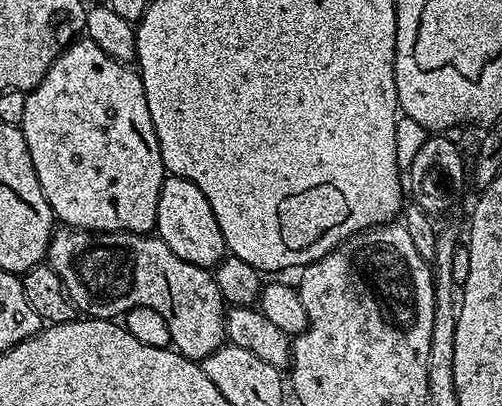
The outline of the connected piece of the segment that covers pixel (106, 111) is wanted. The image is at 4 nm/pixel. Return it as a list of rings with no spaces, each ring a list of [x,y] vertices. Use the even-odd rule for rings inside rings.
[[[87,38],[77,39],[75,42],[68,45],[63,52],[57,56],[54,63],[50,66],[50,70],[46,74],[46,78],[42,78],[42,82],[38,82],[38,86],[33,88],[31,92],[26,95],[26,114],[22,114],[22,122],[19,128],[24,131],[26,138],[26,146],[30,150],[30,162],[34,162],[34,174],[38,174],[38,186],[42,186],[42,194],[46,194],[46,202],[50,202],[52,207],[52,215],[61,225],[70,228],[85,228],[87,232],[143,232],[145,234],[151,233],[156,227],[156,211],[158,210],[158,194],[162,190],[164,181],[166,179],[166,169],[162,162],[162,154],[158,146],[158,134],[154,130],[154,122],[150,118],[150,106],[146,102],[146,94],[144,93],[144,84],[140,81],[139,71],[135,67],[129,66],[125,61],[115,60],[110,58],[110,54],[106,54],[106,50],[102,50],[102,46],[98,46],[93,40]]]

